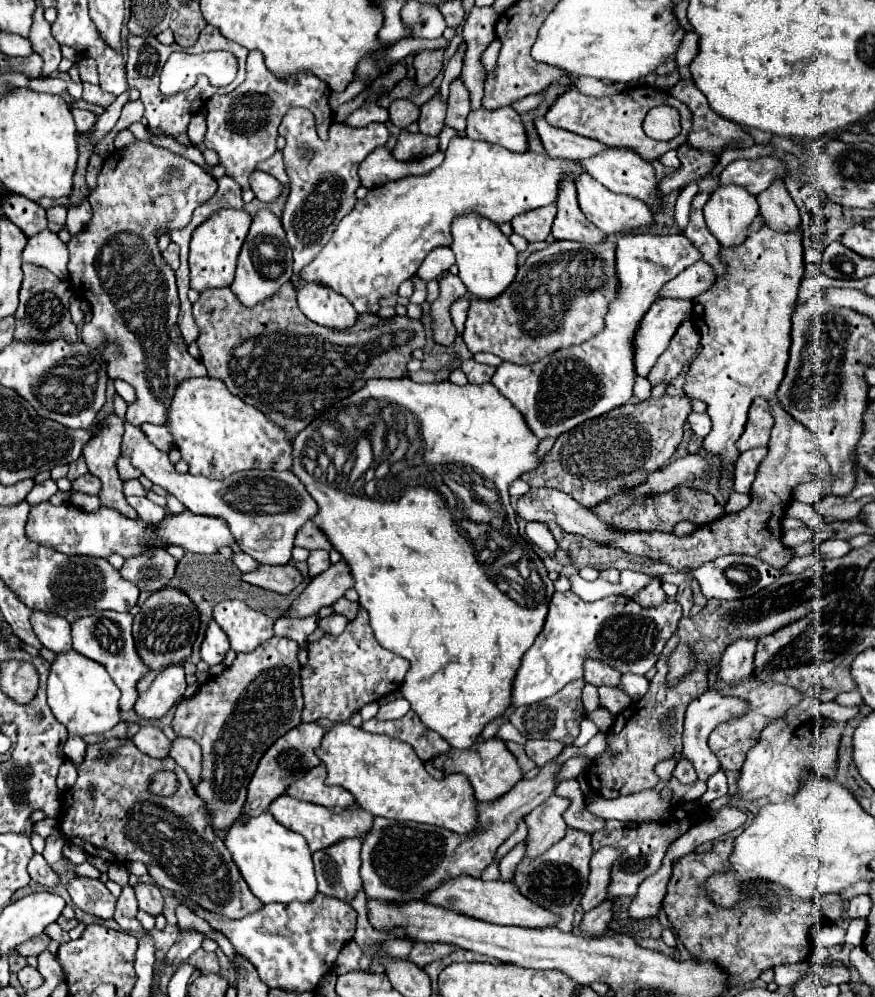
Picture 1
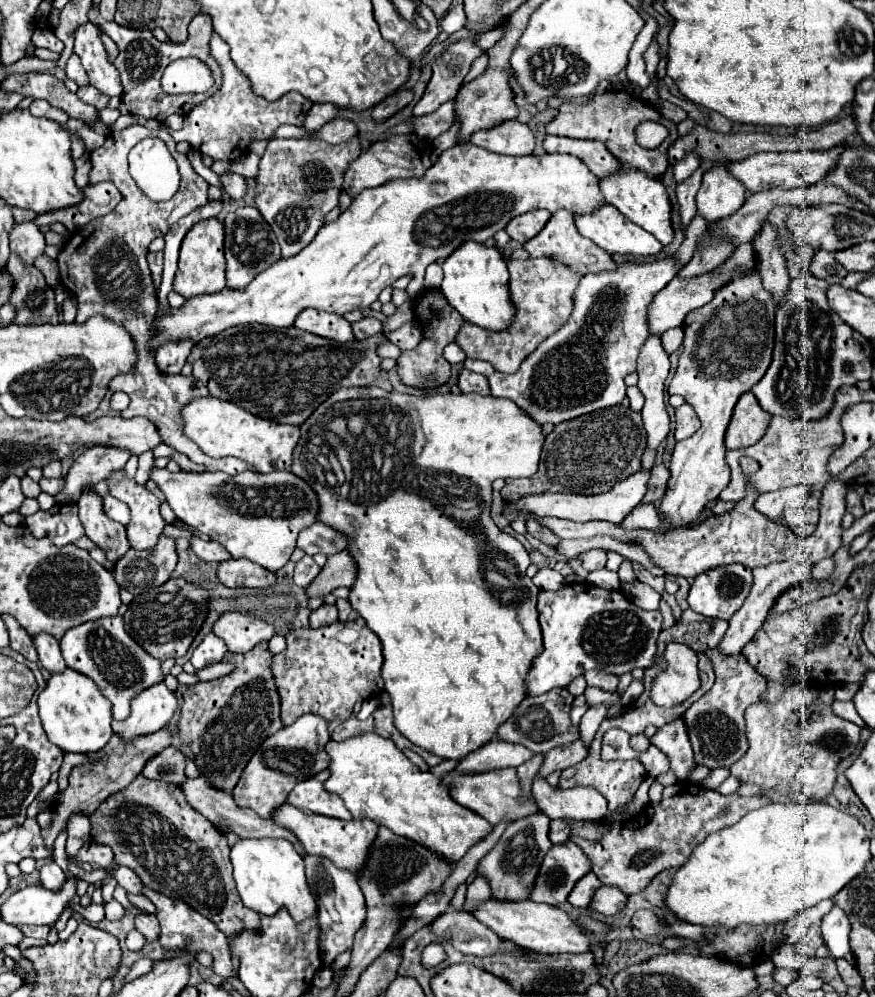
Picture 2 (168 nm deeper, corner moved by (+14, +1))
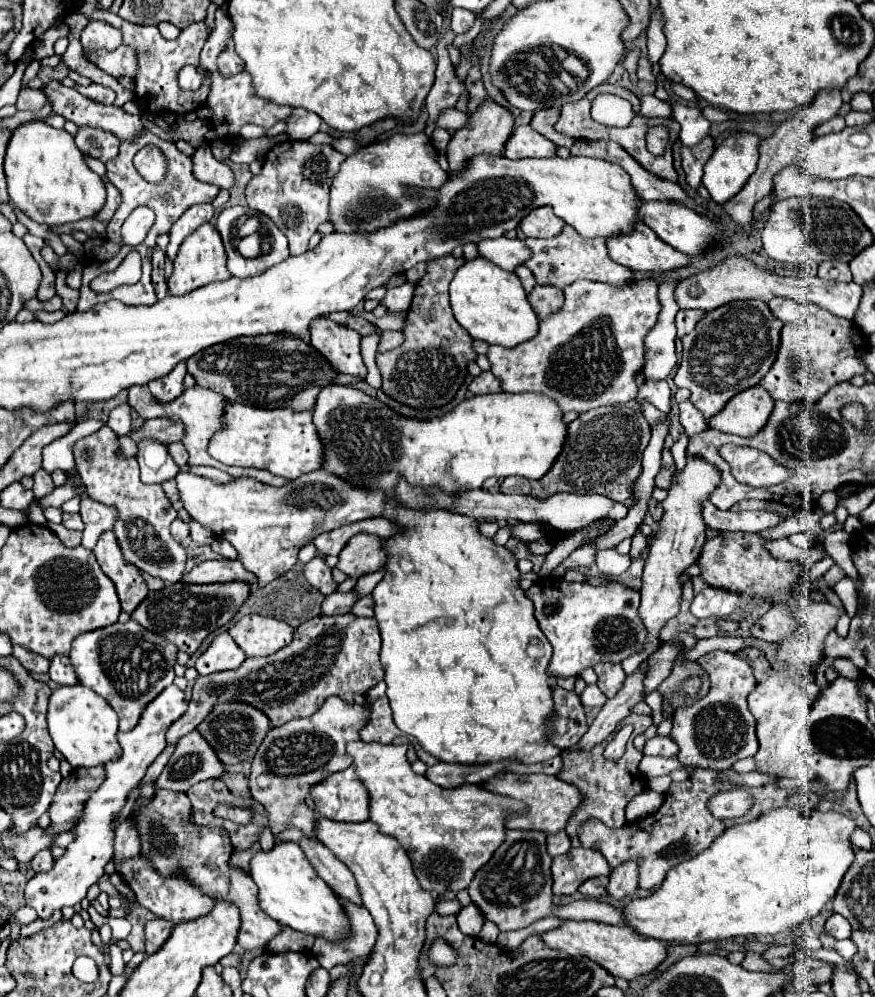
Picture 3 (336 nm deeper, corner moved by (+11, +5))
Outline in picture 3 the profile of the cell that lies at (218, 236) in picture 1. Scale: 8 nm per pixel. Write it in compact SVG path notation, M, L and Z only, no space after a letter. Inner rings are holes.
M205 223L181 243L175 263L173 263L173 275L169 277L167 285L169 285L171 295L187 295L193 289L199 289L213 281L225 281L229 277L231 273L227 271L227 257L225 257L221 235L215 231L215 225Z

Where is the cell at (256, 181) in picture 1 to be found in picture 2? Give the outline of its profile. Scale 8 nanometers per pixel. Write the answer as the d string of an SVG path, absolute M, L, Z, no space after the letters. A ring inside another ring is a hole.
M224 173L224 175L220 175L220 183L222 183L224 191L226 191L232 199L242 199L244 193L246 193L246 183L244 183L244 177L242 177L242 175Z

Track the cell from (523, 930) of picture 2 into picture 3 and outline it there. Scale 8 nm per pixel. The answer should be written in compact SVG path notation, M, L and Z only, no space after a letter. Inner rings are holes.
M565 919L561 921L559 927L539 933L541 941L545 945L569 953L569 955L585 955L605 967L613 977L623 977L627 981L635 979L637 975L645 975L651 969L655 969L663 959L665 959L665 945L661 941L653 941L649 937L637 937L633 929L629 927L615 927L615 925L605 925L599 921L575 921L575 919Z

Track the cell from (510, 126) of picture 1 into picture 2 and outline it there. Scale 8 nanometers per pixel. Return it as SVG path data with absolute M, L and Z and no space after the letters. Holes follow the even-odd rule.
M518 121L498 125L498 129L490 133L474 133L470 143L500 155L532 155L536 147L532 129Z

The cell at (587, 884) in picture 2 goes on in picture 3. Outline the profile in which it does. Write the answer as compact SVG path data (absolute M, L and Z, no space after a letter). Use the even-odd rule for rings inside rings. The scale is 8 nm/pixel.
M591 877L589 881L585 881L579 887L579 893L585 897L591 897L591 899L601 899L601 897L605 897L607 881L609 881L607 877Z

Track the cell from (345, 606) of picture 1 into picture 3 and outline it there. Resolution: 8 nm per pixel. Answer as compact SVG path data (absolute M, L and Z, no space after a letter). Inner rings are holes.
M367 595L367 597L359 599L359 601L357 601L357 603L351 607L351 613L371 617L371 615L373 615L373 599L371 599L371 595Z

